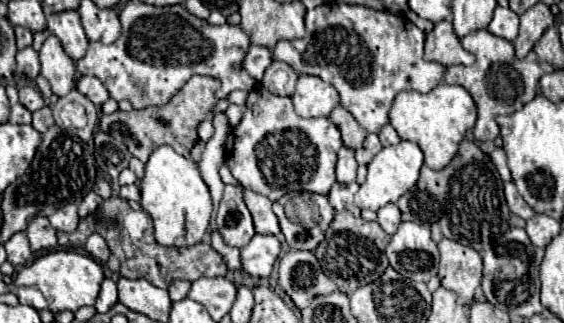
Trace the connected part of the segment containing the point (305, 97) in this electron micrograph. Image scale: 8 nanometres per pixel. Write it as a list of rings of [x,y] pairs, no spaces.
[[[300,76],[296,92],[292,94],[294,110],[302,118],[330,116],[332,108],[340,104],[338,90],[332,84],[322,82],[318,76]]]

